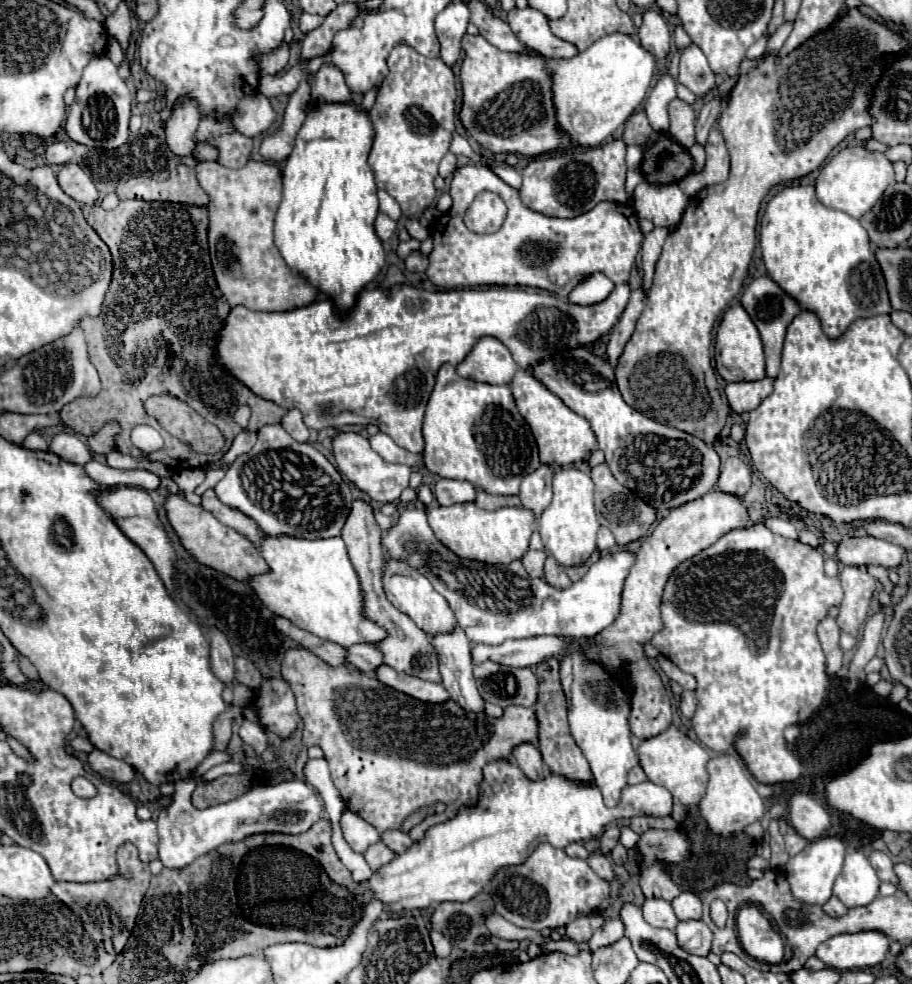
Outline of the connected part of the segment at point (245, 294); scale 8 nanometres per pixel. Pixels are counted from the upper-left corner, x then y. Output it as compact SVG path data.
M249 160L243 168L231 170L219 162L197 162L197 180L209 196L209 252L211 266L219 284L219 290L231 306L245 306L257 312L289 312L309 306L317 300L319 290L311 286L303 276L295 276L285 264L273 242L273 220L281 202L281 168L271 162Z

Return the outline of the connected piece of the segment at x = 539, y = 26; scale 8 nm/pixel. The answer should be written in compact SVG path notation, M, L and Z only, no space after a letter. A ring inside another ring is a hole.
M513 8L507 14L507 24L523 44L547 58L571 58L577 54L577 48L569 42L559 40L551 32L549 20L533 8Z

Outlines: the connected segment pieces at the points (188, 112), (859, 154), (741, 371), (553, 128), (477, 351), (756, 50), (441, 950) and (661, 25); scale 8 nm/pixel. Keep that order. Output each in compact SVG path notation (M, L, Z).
M181 100L175 104L173 114L165 126L165 142L175 156L191 156L195 150L195 128L199 126L199 108L191 100Z
M855 146L841 150L821 168L815 182L815 194L823 206L847 212L853 218L861 218L875 206L875 202L893 182L893 164L885 158L885 154L869 152L863 146Z
M733 304L719 326L717 342L715 342L715 362L717 372L727 380L763 380L765 378L765 356L763 356L763 344L757 332L757 326L745 312L741 304Z
M465 34L461 40L461 50L465 52L461 64L461 88L463 88L463 104L459 110L459 120L469 132L473 140L477 140L483 148L495 154L521 154L521 156L539 156L543 152L555 150L557 146L567 146L571 140L557 130L555 110L553 110L553 94L551 94L551 78L545 70L545 62L537 56L501 52L493 44L489 44L483 36Z
M495 338L479 340L467 360L457 366L459 376L487 384L509 384L517 370L511 352Z
M764 34L762 39L757 40L757 42L755 42L755 44L747 50L746 58L754 59L761 56L767 48L767 42L769 41L770 37L771 36L768 34Z
M431 930L431 940L433 940L433 946L435 946L435 954L437 954L439 958L449 956L449 952L451 952L451 942L449 942L441 932Z
M649 10L643 14L643 26L639 28L641 46L655 54L661 64L659 72L665 72L665 60L671 48L671 30L669 22L659 14L659 10Z

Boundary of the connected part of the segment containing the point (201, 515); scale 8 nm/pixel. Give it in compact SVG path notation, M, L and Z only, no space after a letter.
M169 494L165 500L165 510L167 510L167 520L177 532L183 548L199 562L205 564L217 572L223 572L235 580L245 582L249 576L257 576L267 572L265 560L257 554L257 548L253 542L249 542L245 536L235 532L233 528L221 524L211 512L203 510L201 506L189 504L185 498L179 494Z

